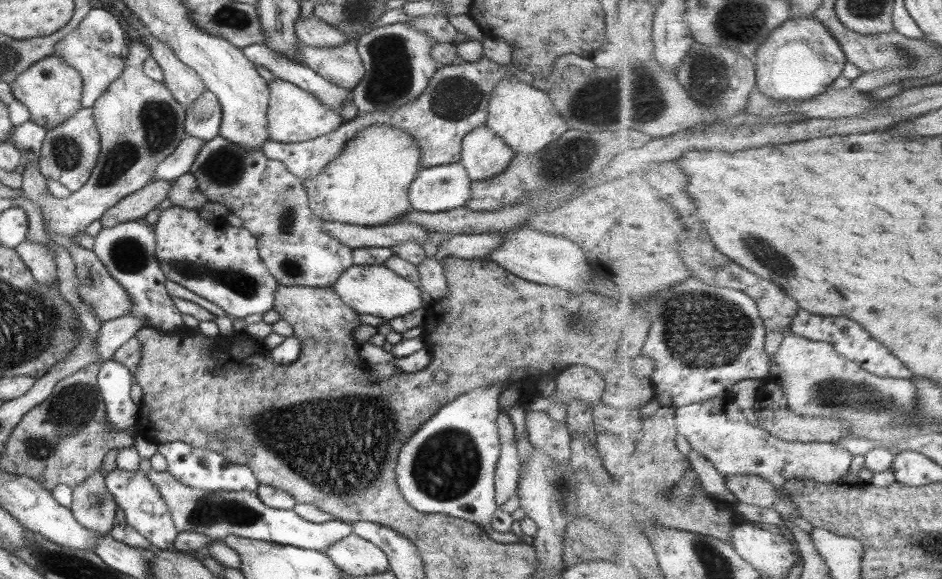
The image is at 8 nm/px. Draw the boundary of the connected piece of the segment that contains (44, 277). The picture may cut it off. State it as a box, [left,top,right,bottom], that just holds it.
[14,241,55,288]

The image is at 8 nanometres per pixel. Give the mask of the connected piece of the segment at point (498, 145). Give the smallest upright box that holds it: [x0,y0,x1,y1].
[460,124,514,181]

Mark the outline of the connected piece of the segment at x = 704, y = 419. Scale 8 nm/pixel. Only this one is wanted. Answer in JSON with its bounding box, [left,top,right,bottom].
[676,395,854,489]

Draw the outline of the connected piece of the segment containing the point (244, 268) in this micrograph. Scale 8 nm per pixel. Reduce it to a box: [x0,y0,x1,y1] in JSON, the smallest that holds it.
[152,205,279,319]

